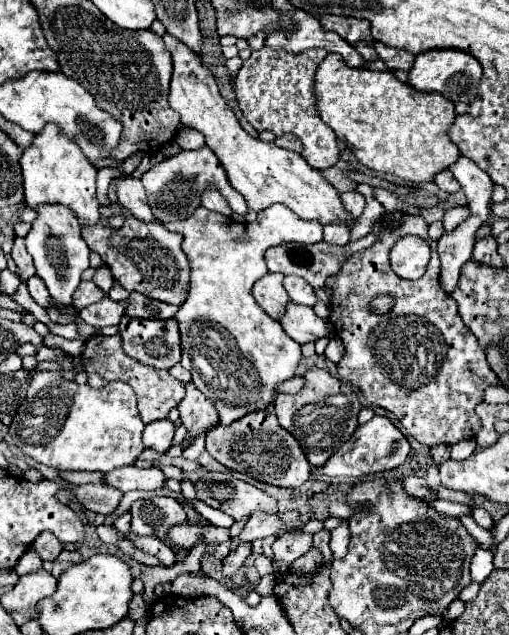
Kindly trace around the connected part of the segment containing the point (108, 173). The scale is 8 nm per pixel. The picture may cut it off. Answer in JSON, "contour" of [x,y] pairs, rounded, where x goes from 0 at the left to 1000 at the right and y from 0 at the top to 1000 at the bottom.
{"contour":[[[204,263],[191,269],[191,317],[198,323],[214,320],[210,313],[214,288],[236,276],[238,271],[230,265]]]}

